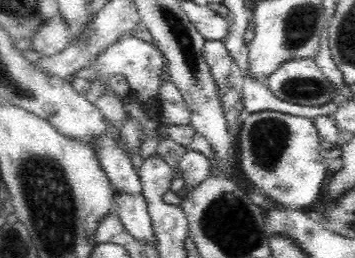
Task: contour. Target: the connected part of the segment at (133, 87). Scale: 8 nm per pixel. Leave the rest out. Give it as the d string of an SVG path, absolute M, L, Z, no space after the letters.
M133 32L125 34L118 42L107 48L104 54L97 58L95 64L91 64L88 68L79 70L75 75L67 78L70 82L75 79L95 79L96 77L109 78L121 74L128 81L130 91L134 94L137 102L151 115L158 118L162 109L161 97L161 75L163 68L166 66L166 59L161 51L159 51L154 44L148 44L133 37Z

